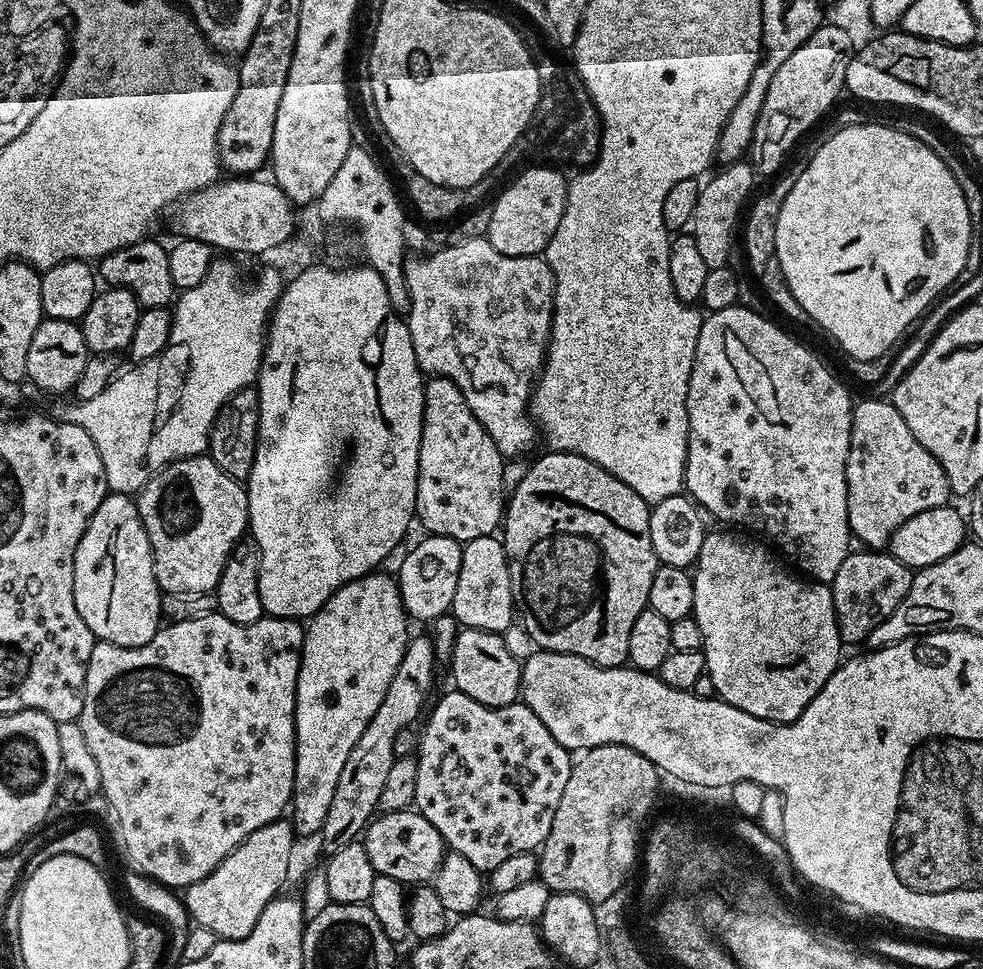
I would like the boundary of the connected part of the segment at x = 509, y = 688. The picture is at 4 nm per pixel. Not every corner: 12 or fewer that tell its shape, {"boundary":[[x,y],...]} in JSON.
{"boundary":[[460,631],[455,691],[491,708],[517,703],[522,664],[499,632]]}

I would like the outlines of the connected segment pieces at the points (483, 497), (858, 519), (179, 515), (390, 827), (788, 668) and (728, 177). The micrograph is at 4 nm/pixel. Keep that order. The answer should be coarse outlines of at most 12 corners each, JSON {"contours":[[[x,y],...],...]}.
{"contours":[[[447,376],[424,386],[415,519],[491,536],[505,457]],[[884,398],[852,409],[848,531],[880,550],[949,503]],[[207,454],[135,504],[161,593],[211,593],[249,531],[245,485]],[[415,810],[377,815],[362,843],[377,876],[427,885],[446,851]],[[709,531],[716,696],[789,724],[842,663],[832,589]],[[748,162],[709,175],[690,235],[708,269],[732,256],[757,173]]]}

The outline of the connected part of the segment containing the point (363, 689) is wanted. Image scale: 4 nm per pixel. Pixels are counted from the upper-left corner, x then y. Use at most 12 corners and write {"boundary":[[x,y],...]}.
{"boundary":[[377,570],[307,621],[290,823],[321,831],[410,639]]}

